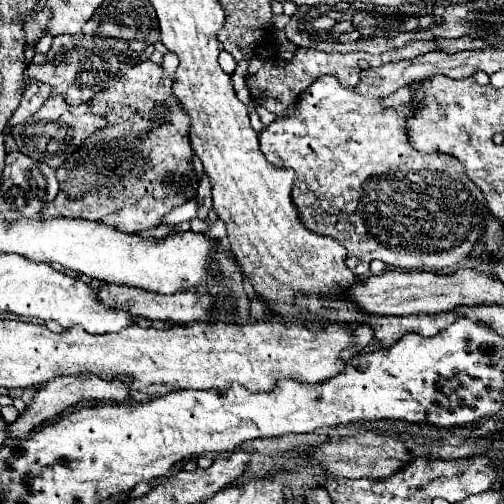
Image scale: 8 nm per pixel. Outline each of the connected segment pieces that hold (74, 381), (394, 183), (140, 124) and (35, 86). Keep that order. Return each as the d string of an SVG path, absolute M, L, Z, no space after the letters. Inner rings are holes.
M91 373L89 375L79 375L79 377L63 377L63 379L55 379L55 381L49 381L47 387L41 387L35 397L33 397L33 403L19 415L19 419L15 423L9 423L7 425L7 431L9 435L13 437L27 437L33 427L37 427L39 423L59 415L61 411L65 411L67 407L79 403L79 401L89 401L89 399L99 399L99 401L123 401L127 395L129 395L131 389L127 389L127 379L115 379L111 383L99 379L99 377L93 377Z
M321 75L313 85L309 85L309 89L305 89L297 95L297 103L295 103L293 111L285 111L285 115L277 117L271 125L263 127L263 131L259 133L259 147L261 147L261 153L265 155L265 159L271 165L277 165L283 169L295 169L297 177L295 177L295 185L291 189L291 199L297 207L301 223L309 231L315 231L319 235L329 235L329 237L337 239L341 245L345 245L349 251L345 263L357 277L368 274L369 263L373 259L379 259L385 265L391 265L393 269L399 269L399 271L421 271L421 269L433 271L433 269L451 267L451 265L463 261L467 257L467 253L471 251L473 243L481 237L481 227L483 227L483 219L485 219L485 211L487 211L483 193L479 193L477 185L471 185L471 181L467 181L467 175L463 173L463 165L459 165L459 161L455 161L455 157L447 157L445 153L419 153L419 151L411 149L411 145L407 145L407 131L403 129L403 121L405 121L407 113L411 113L411 109L413 109L411 103L405 103L399 109L385 109L385 107L381 107L381 99L363 97L363 95L355 93L353 89L341 87L333 75Z
M143 61L129 69L111 89L97 93L91 99L91 111L97 115L105 115L111 125L93 133L81 147L75 151L67 163L57 169L59 179L59 195L47 203L41 211L45 219L69 217L69 219L87 219L87 221L103 221L123 233L135 233L153 227L165 213L173 207L183 205L193 199L197 193L197 177L193 171L193 153L187 137L189 117L183 113L181 105L175 101L171 93L173 79L165 77L163 67L153 61Z
M33 81L27 85L25 93L23 93L23 101L19 103L17 111L11 115L11 119L7 121L7 129L13 129L15 125L23 123L25 119L29 119L33 113L39 111L39 107L45 103L45 99L51 95L51 87L47 87L45 83Z

